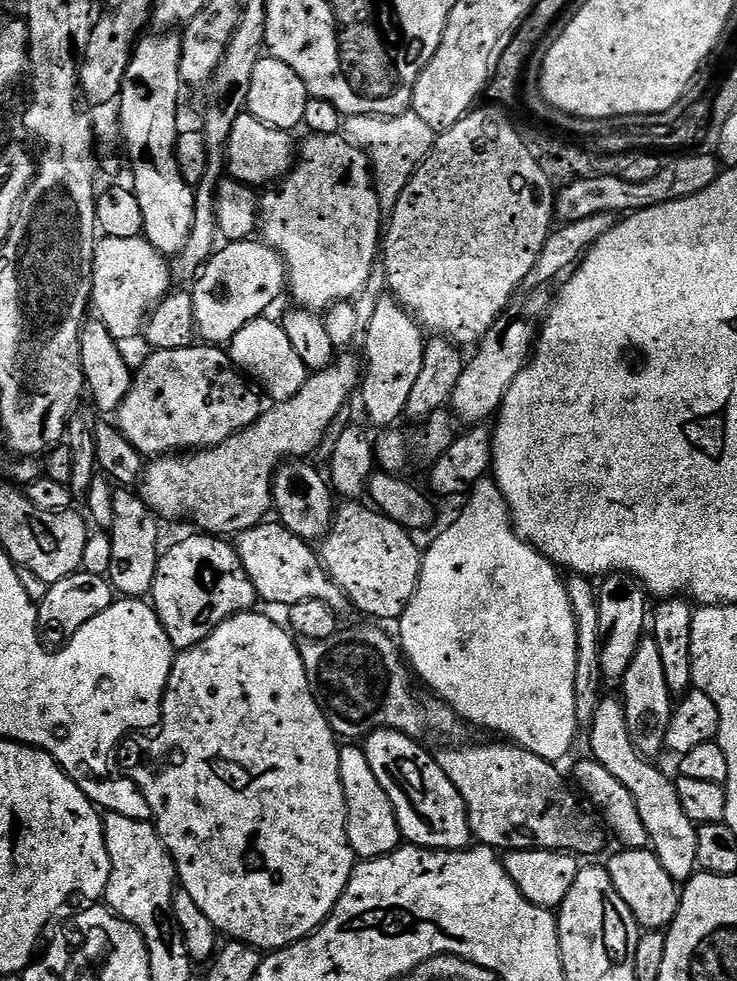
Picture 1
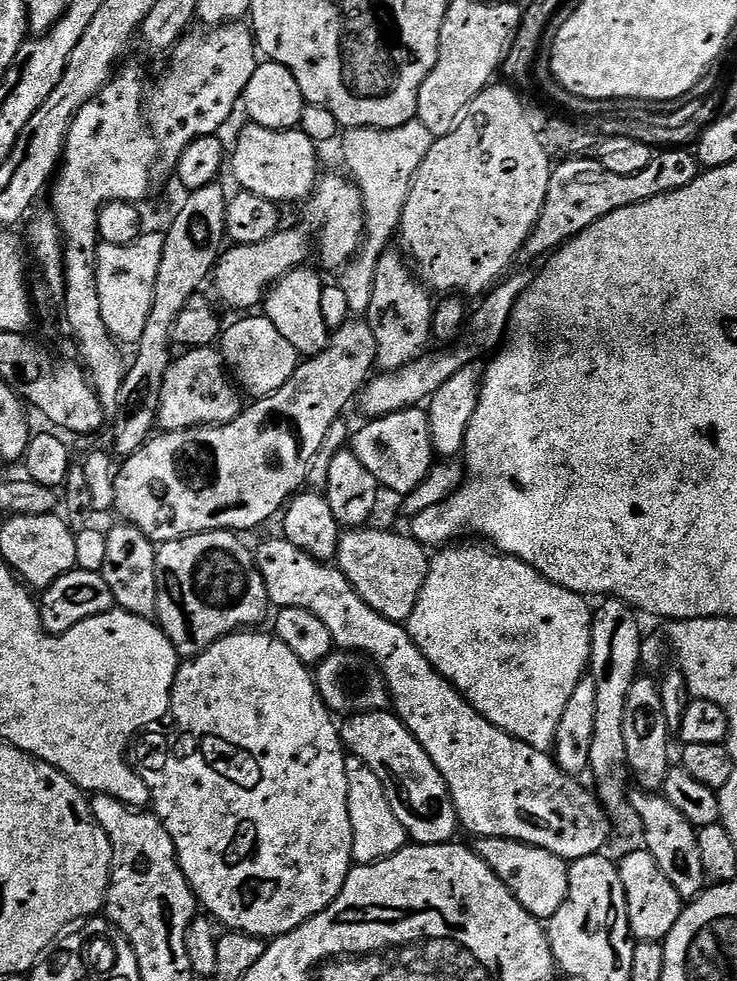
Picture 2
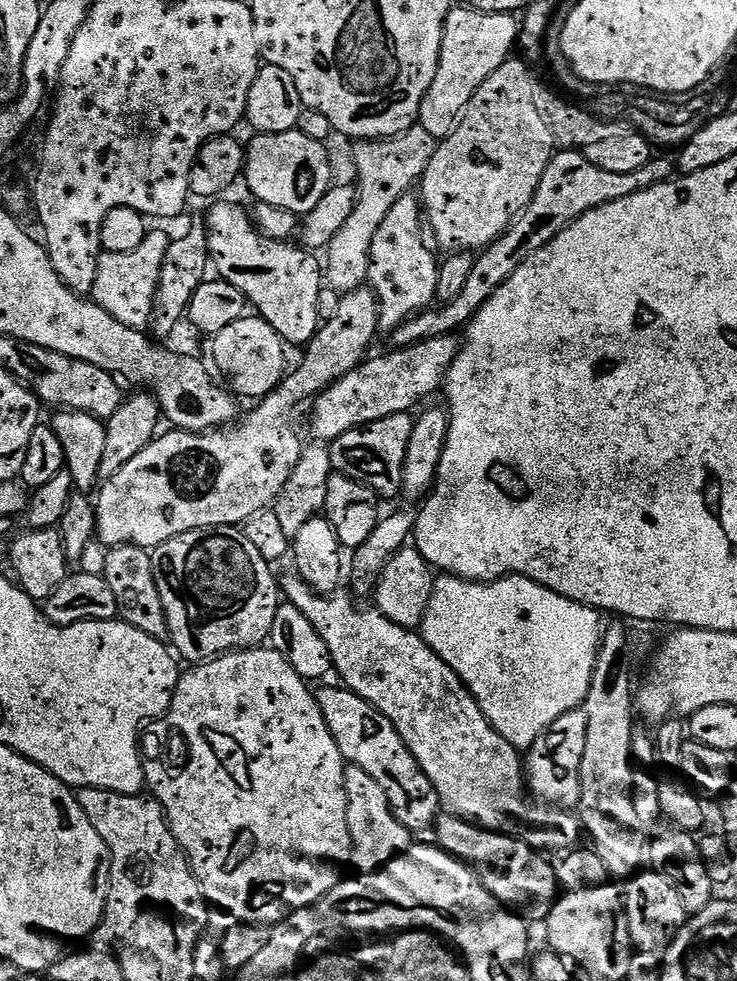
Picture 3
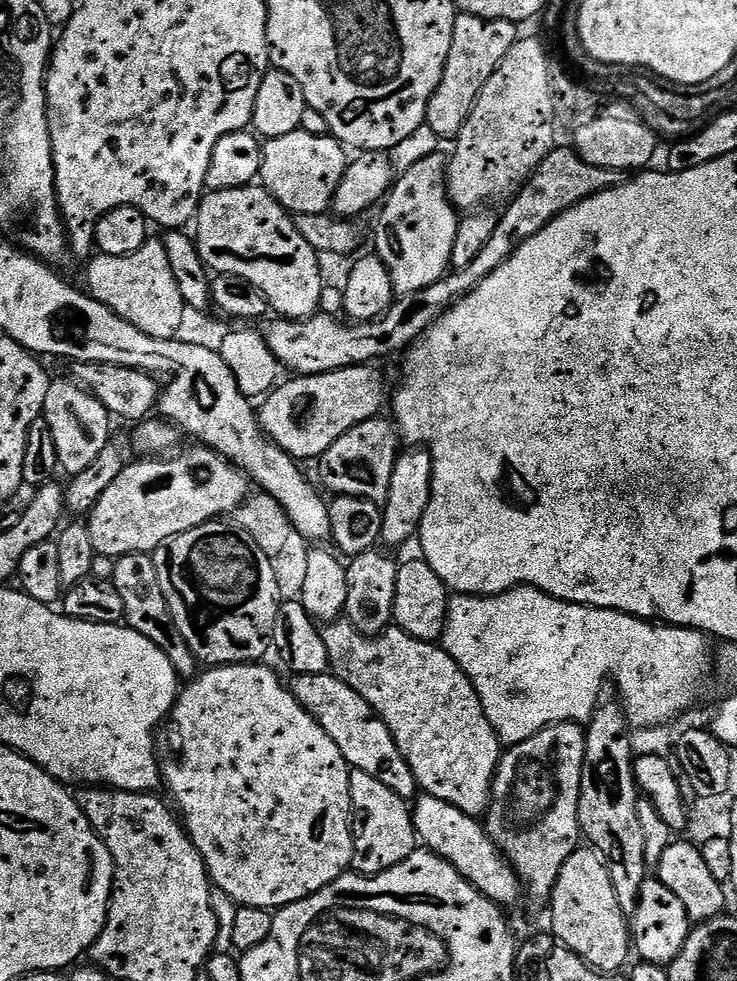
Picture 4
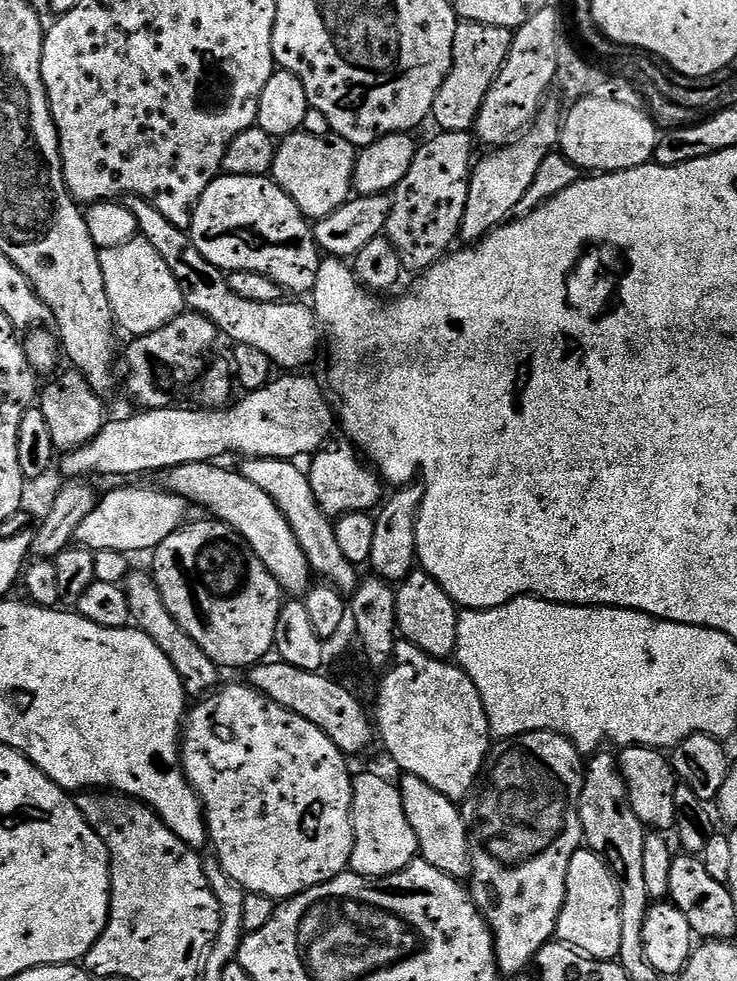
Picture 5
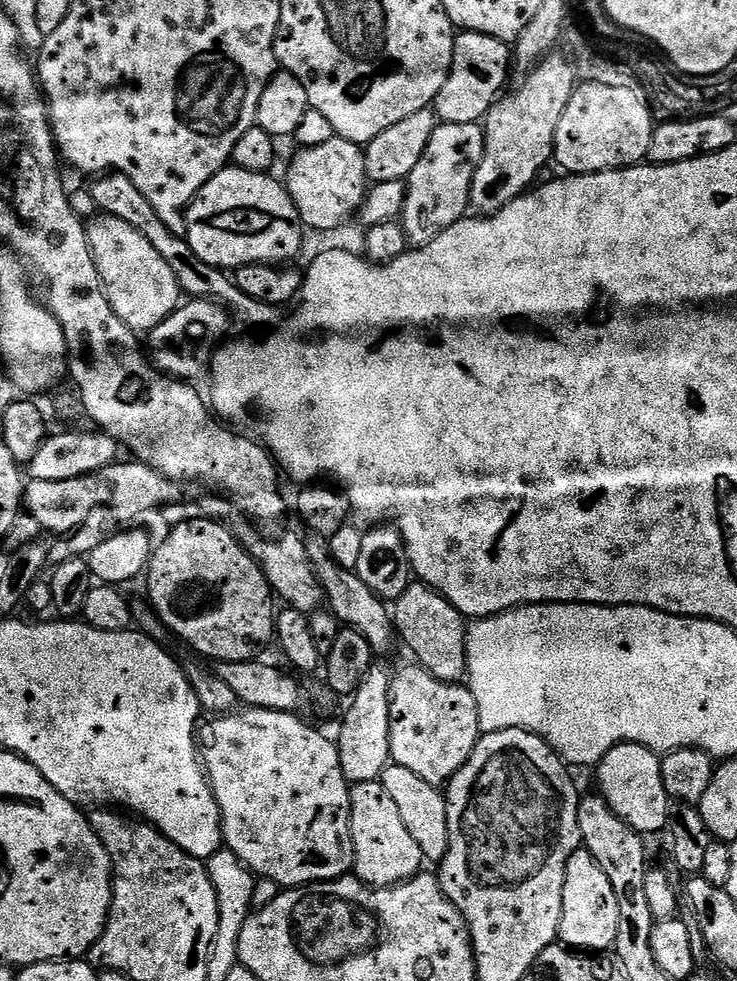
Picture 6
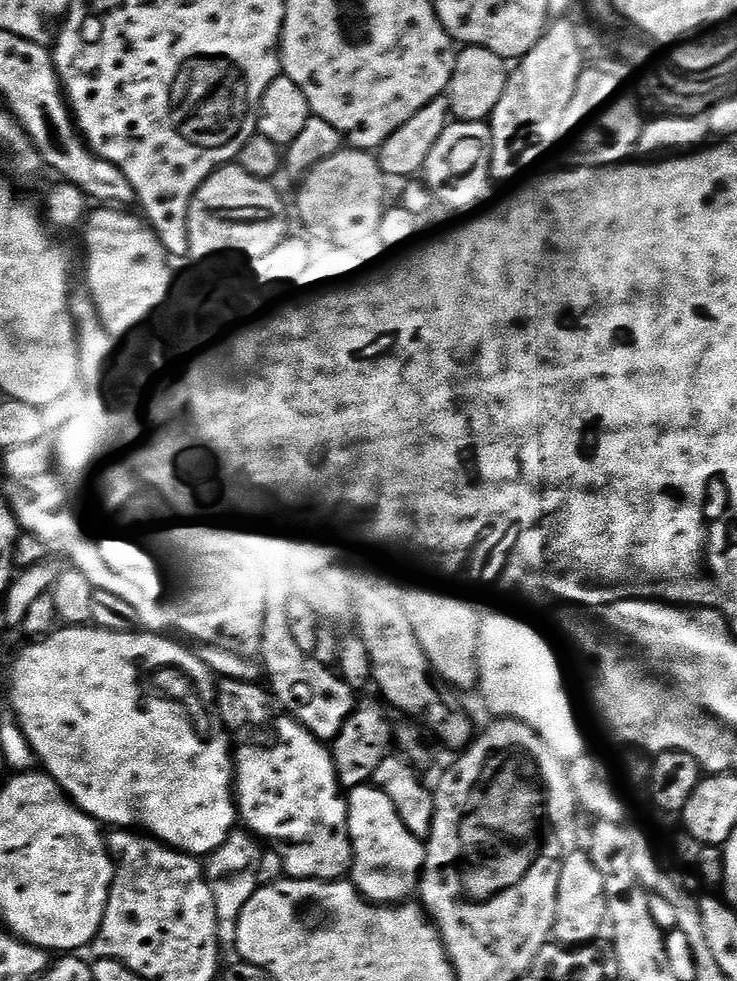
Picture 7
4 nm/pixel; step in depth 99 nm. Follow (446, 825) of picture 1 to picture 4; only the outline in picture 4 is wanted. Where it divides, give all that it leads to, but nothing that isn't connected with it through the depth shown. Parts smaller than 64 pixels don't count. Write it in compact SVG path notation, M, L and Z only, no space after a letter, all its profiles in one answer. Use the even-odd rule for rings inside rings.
M330 672L322 675L295 675L293 681L290 687L299 704L334 739L334 744L338 746L351 769L378 778L404 799L411 799L417 793L418 785L413 771L398 750L392 731L356 690L351 690L346 682Z

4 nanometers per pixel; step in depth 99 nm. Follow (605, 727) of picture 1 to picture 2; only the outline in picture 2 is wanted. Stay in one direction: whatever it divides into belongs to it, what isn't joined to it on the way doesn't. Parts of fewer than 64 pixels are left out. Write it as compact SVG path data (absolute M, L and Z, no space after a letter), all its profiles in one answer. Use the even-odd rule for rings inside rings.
M643 790L631 793L632 808L640 816L640 828L644 832L643 847L658 862L658 870L670 878L670 886L678 890L681 901L691 902L704 891L706 877L702 870L702 854L698 854L697 829L683 816L663 794L649 794Z

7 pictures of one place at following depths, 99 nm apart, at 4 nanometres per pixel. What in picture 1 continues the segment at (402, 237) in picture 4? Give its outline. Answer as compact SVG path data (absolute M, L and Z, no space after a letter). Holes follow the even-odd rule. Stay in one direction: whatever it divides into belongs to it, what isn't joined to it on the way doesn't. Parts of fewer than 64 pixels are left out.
M384 294L381 300L377 299L374 303L370 326L362 332L362 344L363 340L364 365L362 387L358 396L364 399L369 422L384 430L395 425L392 423L404 416L410 390L414 390L414 382L418 382L418 373L422 370L426 332L416 317L407 308L403 308L395 296Z

